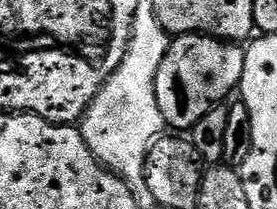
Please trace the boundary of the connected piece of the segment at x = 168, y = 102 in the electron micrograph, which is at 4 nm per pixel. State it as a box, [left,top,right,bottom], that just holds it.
[155,33,245,131]

